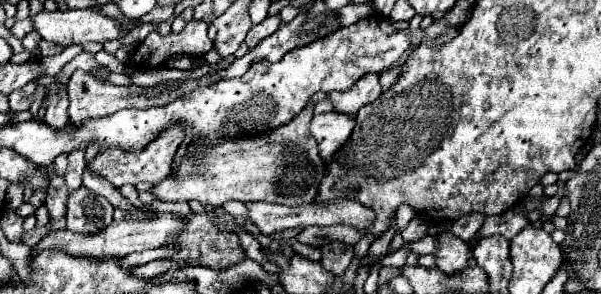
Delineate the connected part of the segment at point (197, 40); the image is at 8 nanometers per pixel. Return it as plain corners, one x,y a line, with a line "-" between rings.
192,19
182,33
170,33
160,35
158,31
152,31
142,45
132,55
132,61
138,67
158,67
168,57
174,55
190,55
190,57
202,57
212,49
212,39
208,37
208,23

